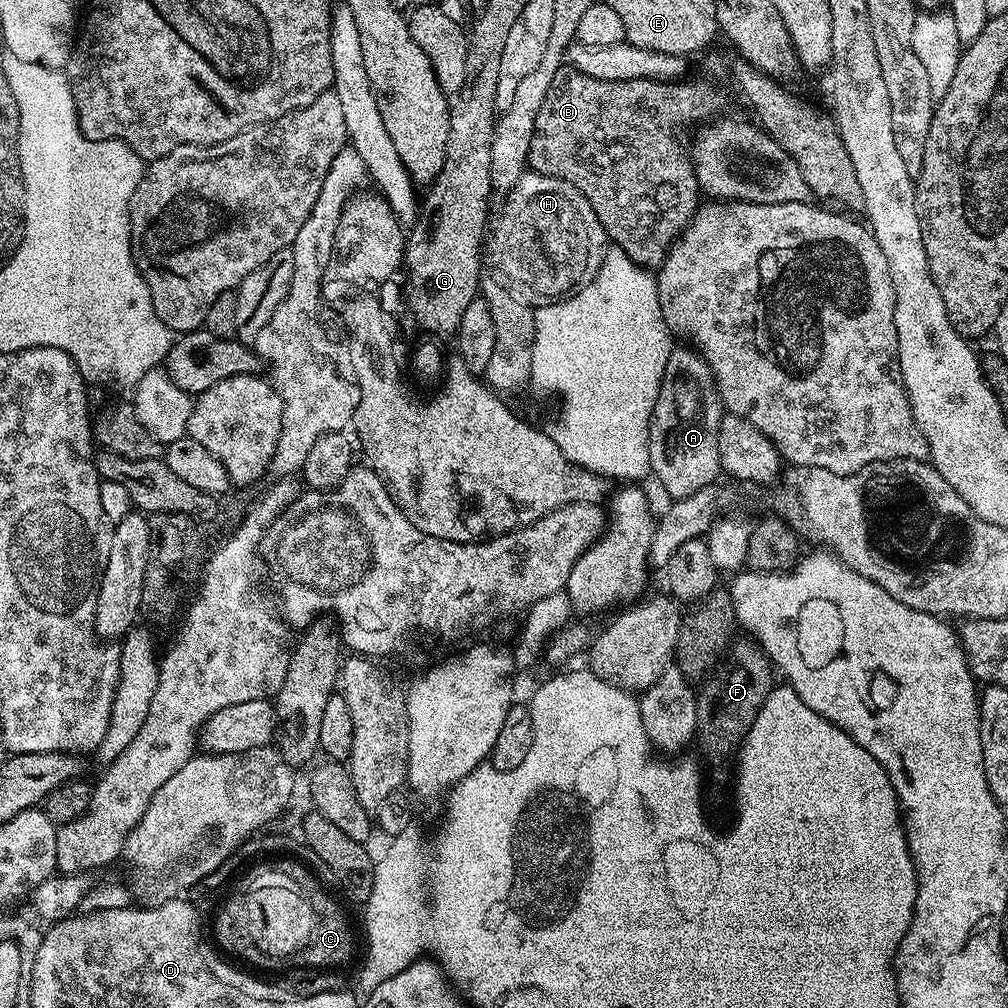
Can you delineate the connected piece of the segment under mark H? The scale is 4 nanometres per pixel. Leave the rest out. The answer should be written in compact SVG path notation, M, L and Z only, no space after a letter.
M528 170L505 200L500 221L491 229L486 256L492 259L495 279L513 298L538 309L571 296L594 279L610 241L590 202L578 189L570 182Z

